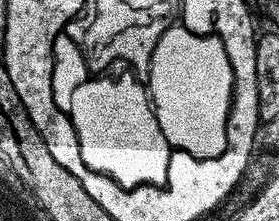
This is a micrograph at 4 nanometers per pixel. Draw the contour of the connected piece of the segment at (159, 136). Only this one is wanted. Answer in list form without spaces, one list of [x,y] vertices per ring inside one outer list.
[[[101,75],[80,87],[73,97],[74,136],[82,142],[85,164],[113,173],[123,183],[133,183],[129,171],[131,153],[119,153],[119,147],[151,147],[151,182],[164,186],[171,175],[169,143],[159,127],[148,90],[133,79],[105,79]]]

